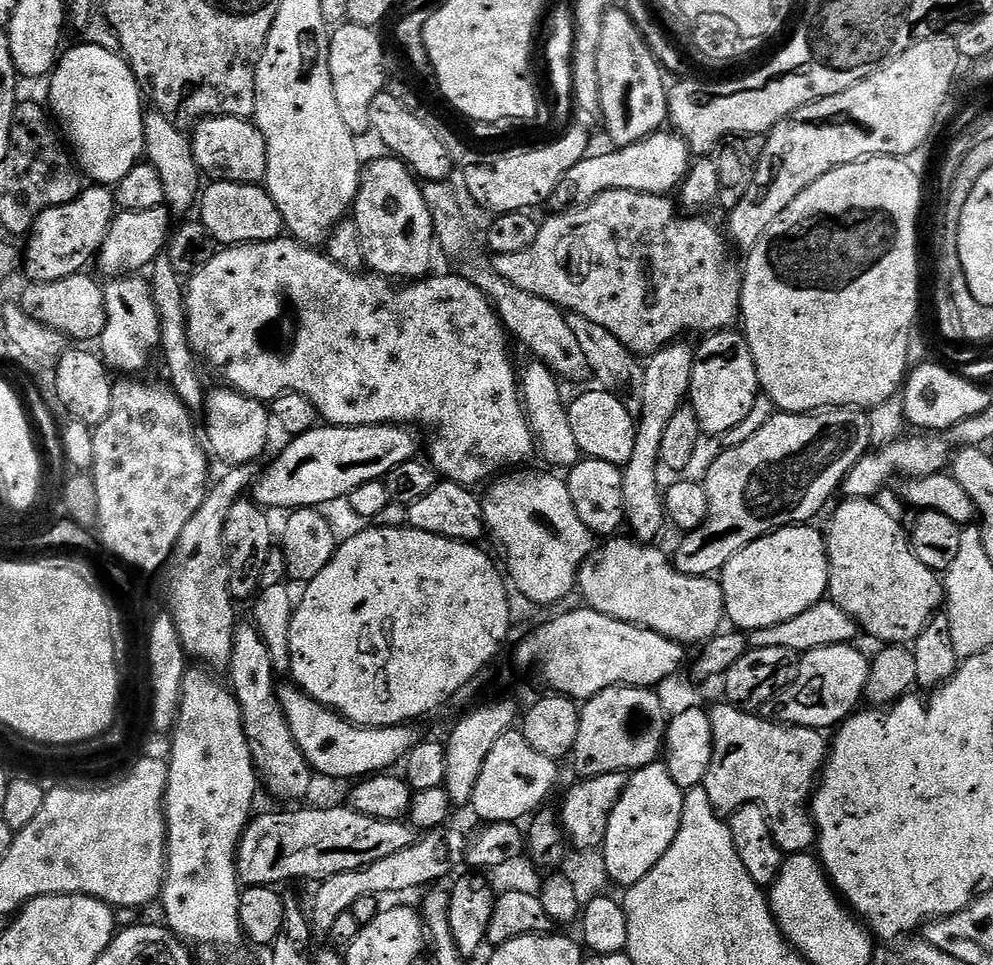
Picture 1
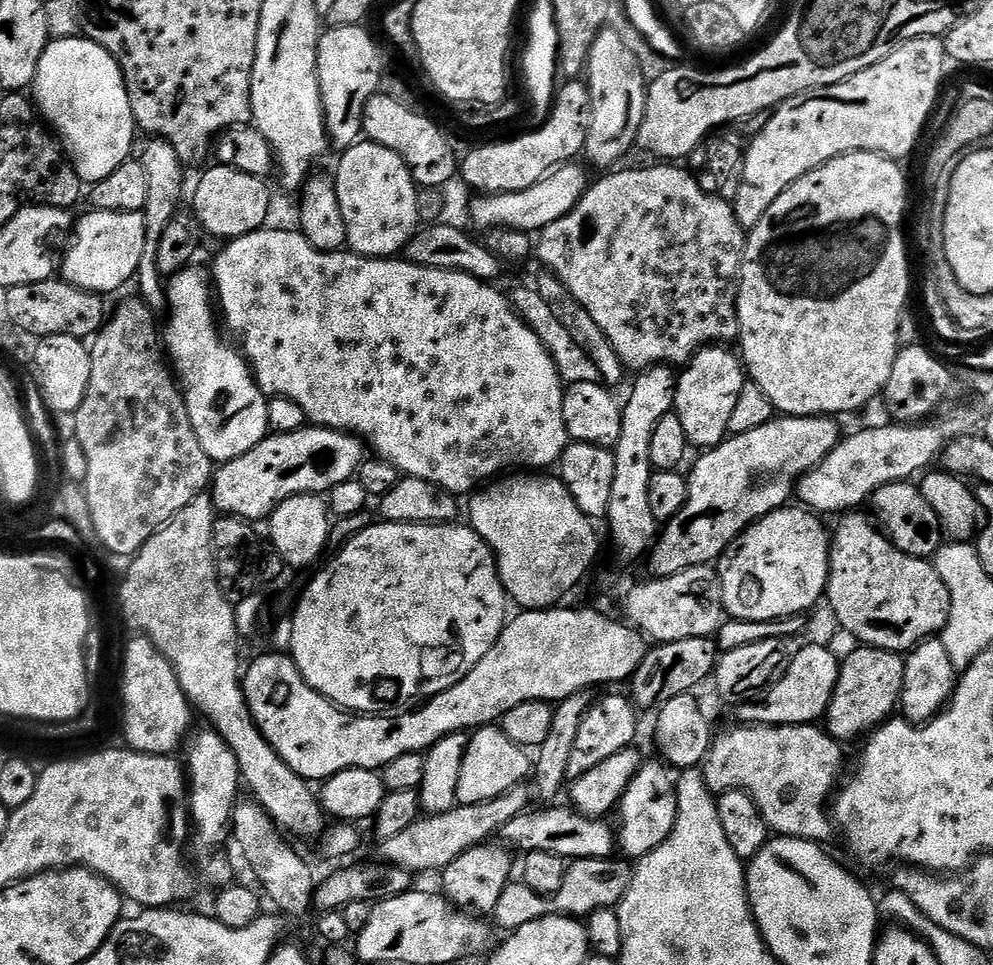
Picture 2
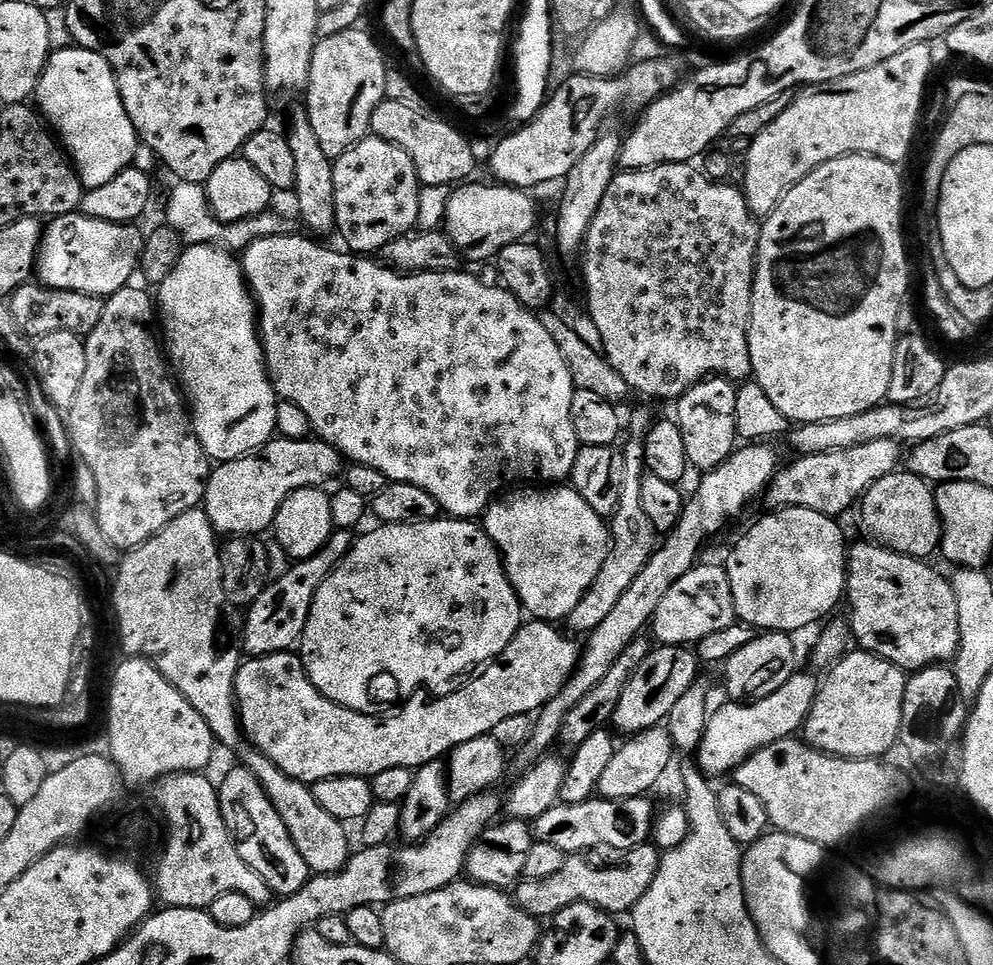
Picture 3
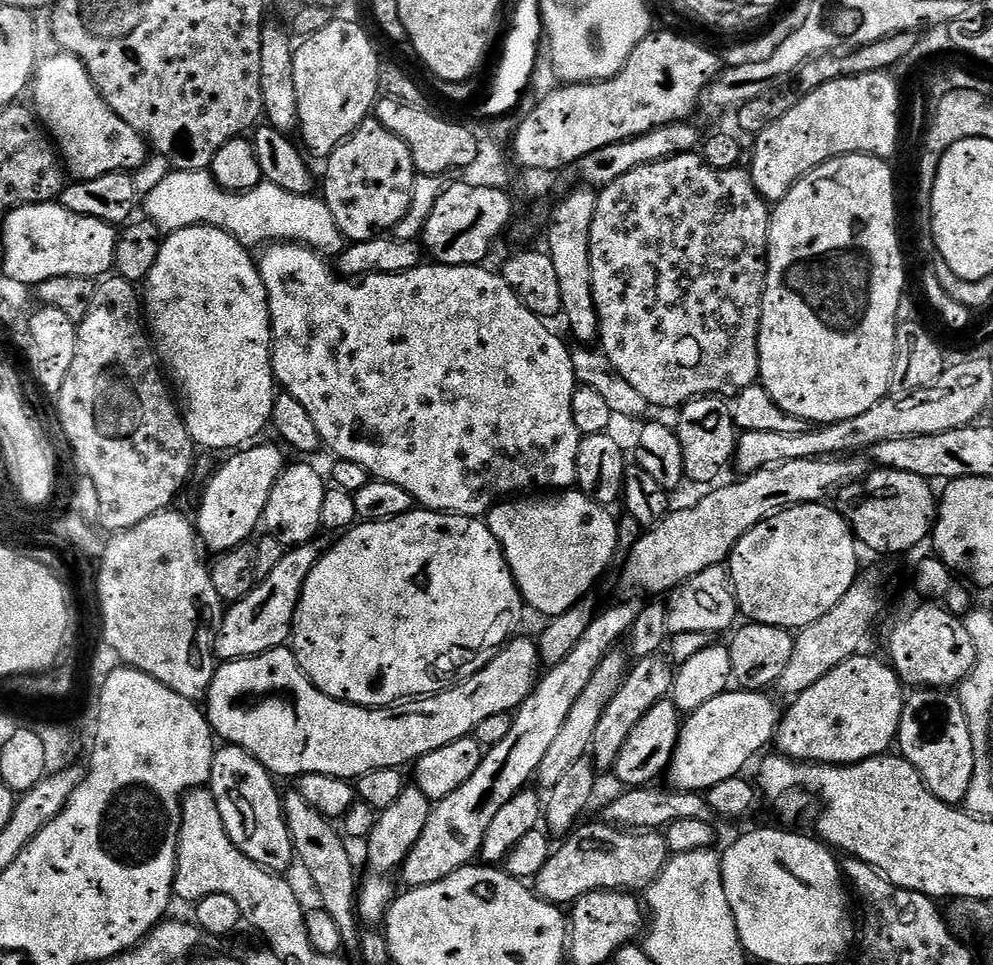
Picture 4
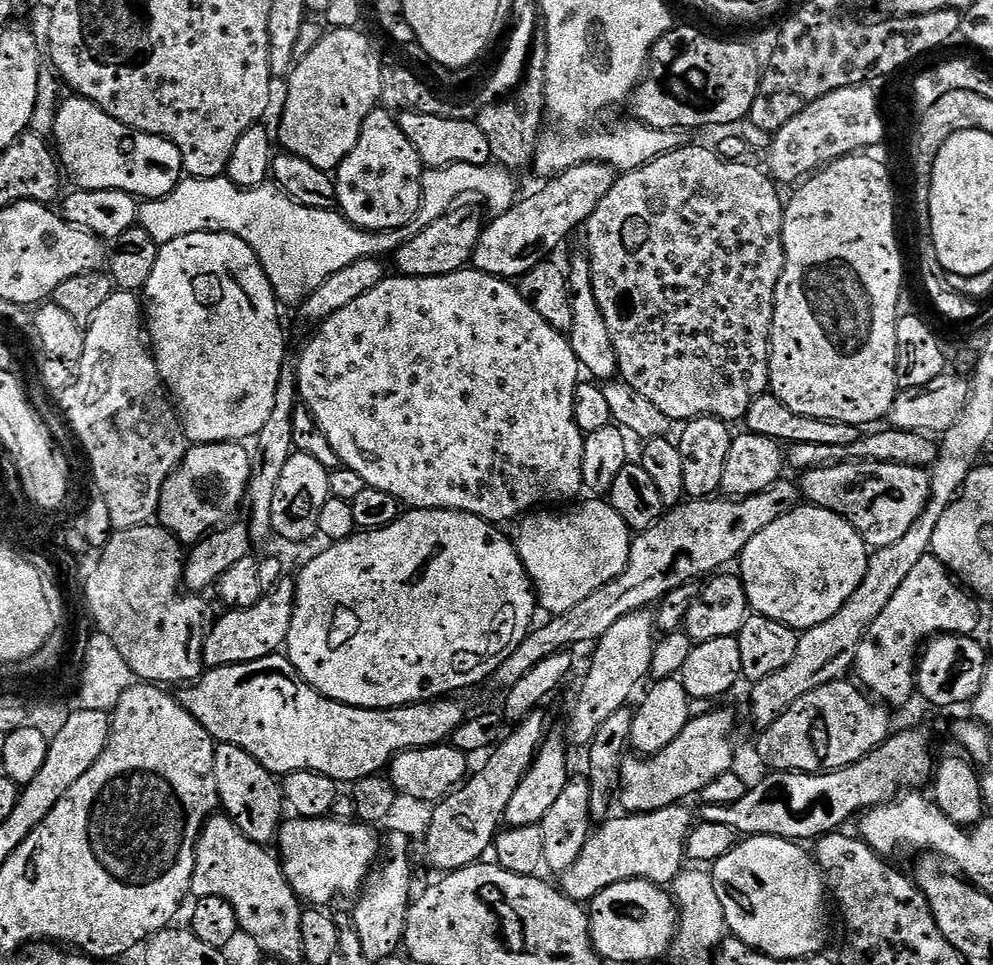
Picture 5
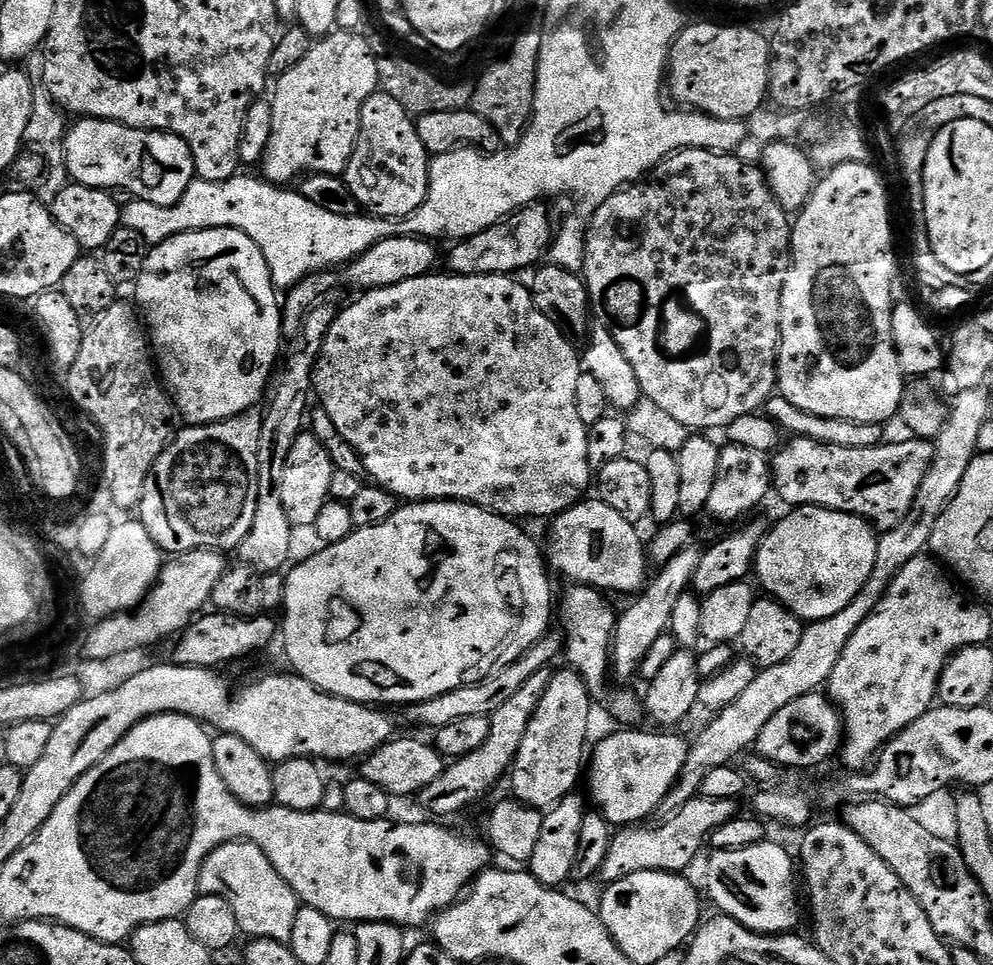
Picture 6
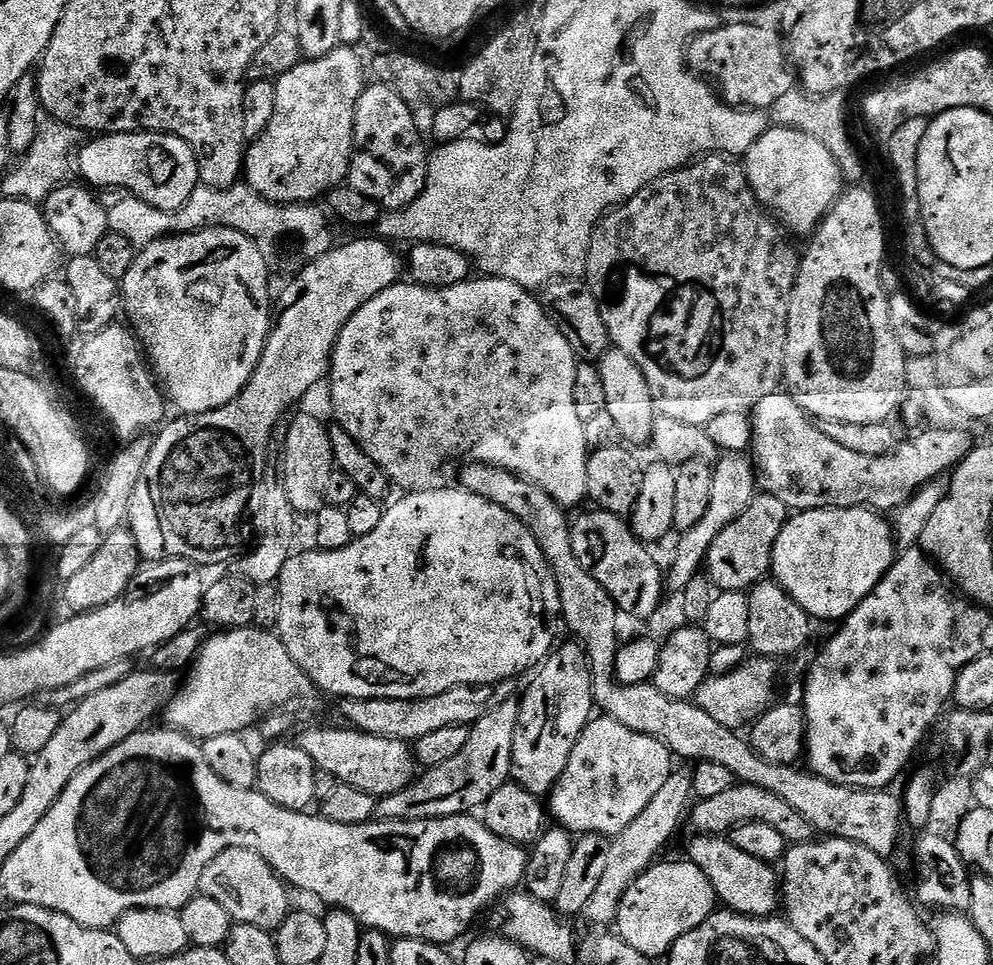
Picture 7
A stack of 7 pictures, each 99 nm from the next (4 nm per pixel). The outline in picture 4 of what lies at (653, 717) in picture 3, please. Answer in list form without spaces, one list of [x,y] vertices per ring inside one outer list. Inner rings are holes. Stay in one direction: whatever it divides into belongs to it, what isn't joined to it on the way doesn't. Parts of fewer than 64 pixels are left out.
[[[660,656],[639,659],[625,677],[618,694],[611,699],[610,705],[606,706],[606,710],[603,711],[590,749],[591,759],[599,773],[604,774],[606,771],[609,773],[615,767],[618,754],[621,753],[622,746],[626,744],[627,738],[633,732],[634,726],[658,701],[669,697],[675,673],[673,665],[667,659],[666,661],[662,659],[664,658]]]

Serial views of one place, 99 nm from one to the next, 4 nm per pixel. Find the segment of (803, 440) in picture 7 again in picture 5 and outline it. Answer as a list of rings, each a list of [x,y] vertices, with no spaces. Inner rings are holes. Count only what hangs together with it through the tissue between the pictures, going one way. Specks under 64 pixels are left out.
[[[855,460],[828,468],[810,468],[803,476],[804,481],[798,484],[803,499],[809,505],[825,508],[849,520],[872,550],[890,546],[905,536],[906,530],[918,522],[932,494],[932,477],[925,469],[894,462]]]

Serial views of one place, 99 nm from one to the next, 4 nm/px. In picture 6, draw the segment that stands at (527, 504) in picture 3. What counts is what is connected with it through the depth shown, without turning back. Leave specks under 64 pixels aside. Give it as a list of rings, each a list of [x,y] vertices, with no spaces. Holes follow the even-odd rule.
[[[585,498],[576,504],[572,508],[567,508],[565,512],[560,513],[559,516],[555,517],[551,521],[552,524],[552,560],[550,556],[550,568],[553,573],[565,572],[569,576],[569,581],[572,584],[588,584],[591,588],[599,588],[605,593],[613,594],[612,592],[634,592],[633,594],[639,593],[641,589],[645,587],[646,581],[649,579],[650,573],[648,574],[648,568],[650,569],[650,560],[646,555],[646,544],[640,541],[640,536],[637,525],[631,524],[626,518],[622,518],[622,514],[618,514],[618,510],[610,510],[610,506],[606,506],[604,501],[599,498]]]

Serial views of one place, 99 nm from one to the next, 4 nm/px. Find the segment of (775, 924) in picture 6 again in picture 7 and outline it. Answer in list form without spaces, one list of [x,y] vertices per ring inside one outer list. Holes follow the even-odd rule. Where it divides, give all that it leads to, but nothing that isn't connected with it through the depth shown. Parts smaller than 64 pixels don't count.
[[[697,835],[695,839],[686,852],[687,859],[697,864],[706,878],[710,878],[716,899],[725,909],[740,912],[743,916],[772,916],[775,908],[777,911],[778,872],[773,865],[750,858],[746,850],[738,850],[738,846],[724,836]]]

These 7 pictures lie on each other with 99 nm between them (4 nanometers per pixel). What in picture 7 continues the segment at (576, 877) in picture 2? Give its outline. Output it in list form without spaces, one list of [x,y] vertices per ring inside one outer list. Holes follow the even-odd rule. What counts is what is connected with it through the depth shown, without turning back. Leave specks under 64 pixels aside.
[[[739,782],[714,798],[696,800],[690,808],[690,824],[691,820],[697,828],[695,831],[702,836],[724,836],[743,824],[770,826],[773,830],[778,830],[778,834],[782,834],[789,845],[804,844],[814,836],[810,822],[806,822],[806,818],[802,818],[802,814],[798,814],[798,810],[794,810],[789,803],[782,802],[778,794],[770,794],[770,790],[761,790],[759,786]]]

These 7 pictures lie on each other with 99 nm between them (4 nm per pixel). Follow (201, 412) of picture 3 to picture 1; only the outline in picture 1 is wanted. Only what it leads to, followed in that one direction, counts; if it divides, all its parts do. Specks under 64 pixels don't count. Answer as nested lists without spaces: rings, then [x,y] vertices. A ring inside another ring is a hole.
[[[219,386],[212,393],[205,395],[202,400],[202,409],[204,408],[204,432],[202,428],[202,436],[206,441],[207,447],[212,447],[211,455],[217,461],[227,461],[234,465],[247,465],[252,462],[255,456],[260,456],[264,452],[264,447],[267,446],[268,440],[268,424],[270,428],[270,412],[261,401],[254,400],[250,396],[244,396],[236,389],[227,386]]]

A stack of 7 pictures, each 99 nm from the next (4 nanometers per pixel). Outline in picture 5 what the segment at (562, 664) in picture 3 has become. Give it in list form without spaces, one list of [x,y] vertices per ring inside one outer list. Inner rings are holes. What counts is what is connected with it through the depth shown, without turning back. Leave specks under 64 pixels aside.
[[[284,654],[244,664],[209,667],[199,680],[179,689],[178,699],[181,706],[211,734],[213,741],[246,750],[246,754],[254,757],[267,772],[280,778],[289,772],[317,772],[337,782],[355,782],[383,773],[400,752],[445,743],[466,719],[466,711],[456,698],[405,704],[402,708],[355,708],[337,700],[327,700],[300,677]]]

